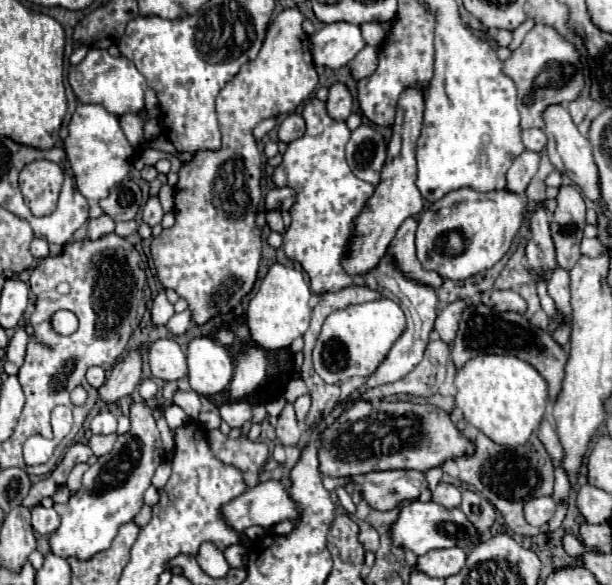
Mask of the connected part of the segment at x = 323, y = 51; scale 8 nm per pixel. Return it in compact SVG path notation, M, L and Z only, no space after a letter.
M346 21L322 25L310 35L314 63L330 69L340 69L350 63L364 45L360 27Z

